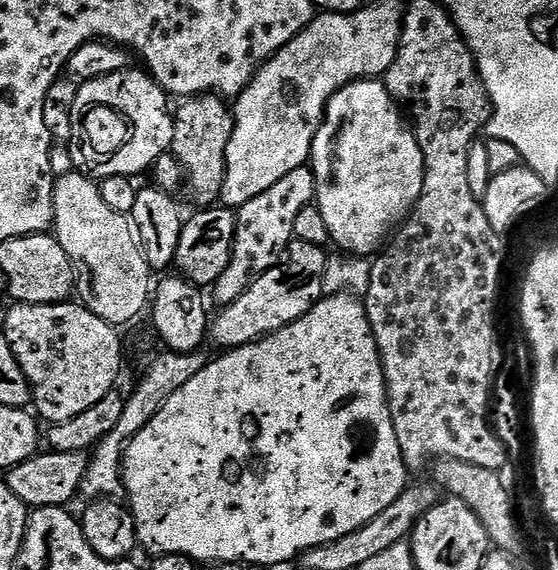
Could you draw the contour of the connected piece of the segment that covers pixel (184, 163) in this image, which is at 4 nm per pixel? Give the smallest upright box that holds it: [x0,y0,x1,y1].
[170,95,235,207]

